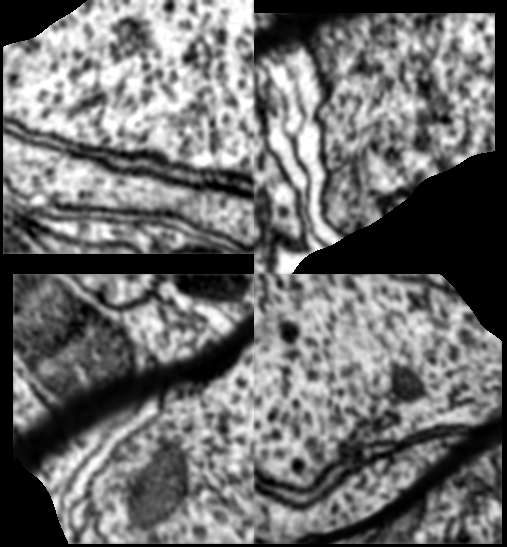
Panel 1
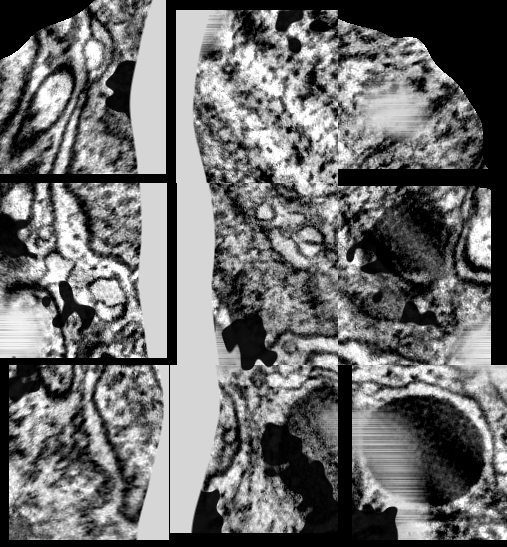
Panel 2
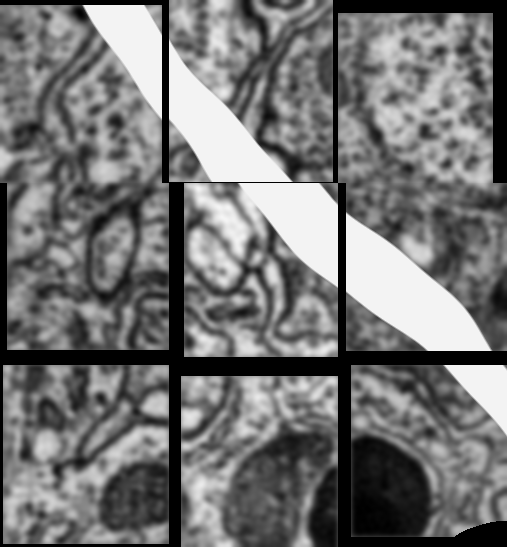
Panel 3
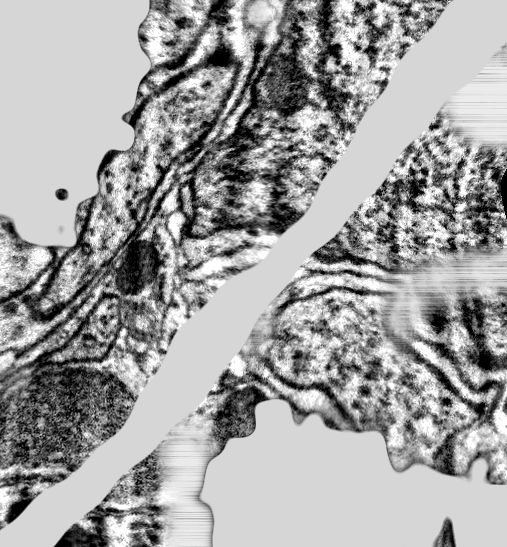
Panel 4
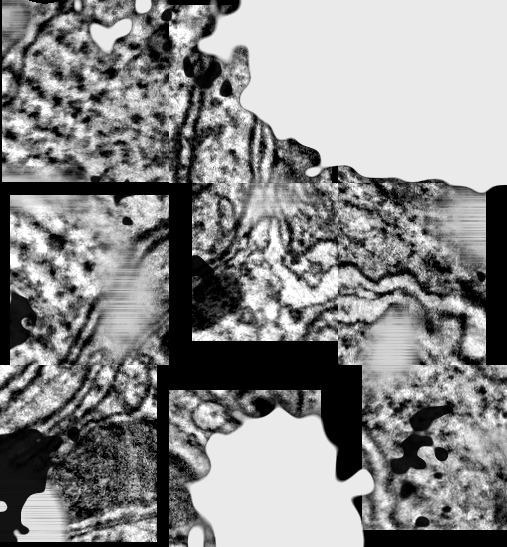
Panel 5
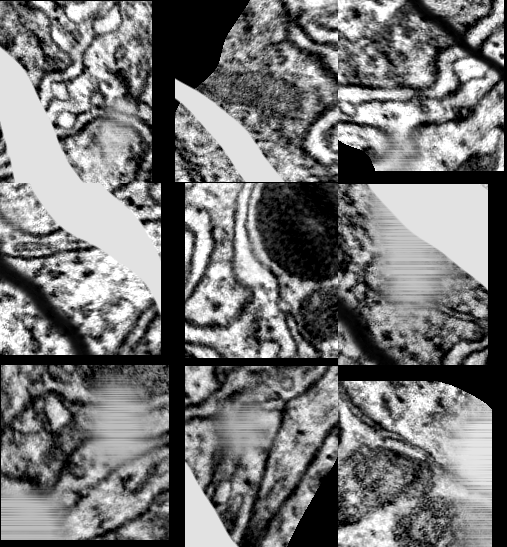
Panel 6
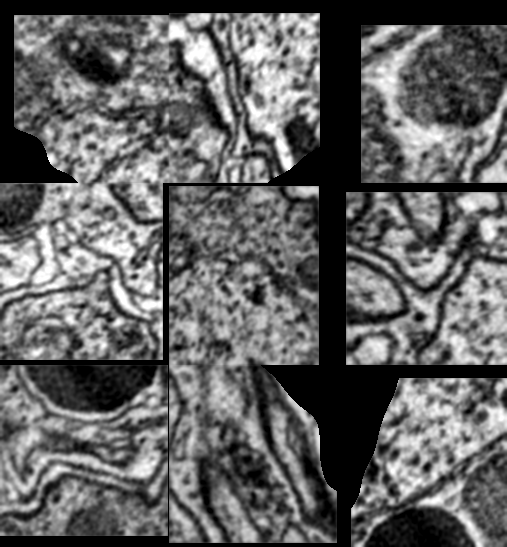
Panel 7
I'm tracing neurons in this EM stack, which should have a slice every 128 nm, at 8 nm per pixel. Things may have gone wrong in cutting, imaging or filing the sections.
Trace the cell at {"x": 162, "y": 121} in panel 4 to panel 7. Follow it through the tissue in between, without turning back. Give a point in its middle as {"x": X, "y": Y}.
{"x": 362, "y": 289}

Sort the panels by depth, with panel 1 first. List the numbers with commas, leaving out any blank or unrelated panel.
1, 5, 4, 6, 7, 3, 2

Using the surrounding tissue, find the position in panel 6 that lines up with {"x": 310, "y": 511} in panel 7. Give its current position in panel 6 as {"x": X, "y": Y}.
{"x": 297, "y": 412}

